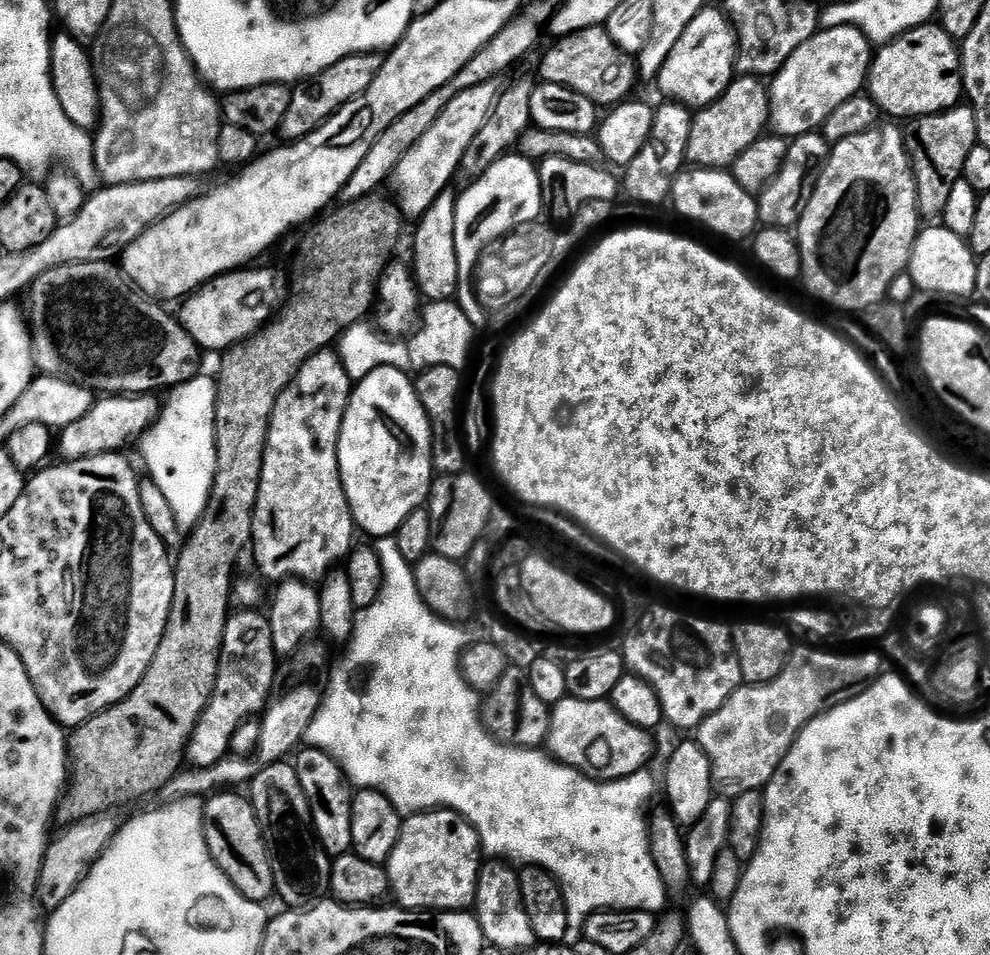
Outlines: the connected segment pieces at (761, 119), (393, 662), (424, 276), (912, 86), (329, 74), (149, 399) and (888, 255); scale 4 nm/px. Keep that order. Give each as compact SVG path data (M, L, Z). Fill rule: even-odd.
M740 74L713 104L699 109L692 119L688 160L699 168L731 169L733 162L765 135L772 115L770 88L759 75Z
M380 538L375 541L374 547L378 558L382 562L382 574L384 575L384 588L369 608L359 609L356 613L356 629L350 642L350 652L346 656L344 668L340 668L332 676L332 685L327 685L324 693L324 704L318 710L316 721L308 727L306 744L309 748L317 748L326 754L330 754L340 764L340 769L357 789L374 788L381 792L401 814L415 814L429 810L451 810L459 812L475 826L480 834L480 846L489 857L500 862L515 862L520 866L535 866L544 868L555 876L560 883L560 889L564 892L564 899L568 902L568 931L572 934L580 934L584 931L584 924L596 912L605 912L607 908L637 908L643 912L660 914L664 903L670 900L668 887L662 882L662 874L654 860L652 853L652 838L650 835L650 816L644 813L652 795L656 792L656 780L651 776L651 771L636 772L624 780L597 780L577 768L568 768L558 760L553 760L551 755L531 748L517 748L510 744L501 744L492 739L482 719L481 697L462 678L460 669L460 656L470 643L468 632L459 623L445 620L428 609L426 601L420 597L420 591L416 585L416 573L413 565L402 558L402 550L398 550L398 542L395 538Z
M455 191L444 192L417 223L412 272L419 293L430 302L453 301L459 295L458 256L454 241L456 197Z
M936 22L919 24L902 33L873 55L866 92L888 118L919 118L957 107L965 95L962 52L957 41Z
M359 52L342 58L342 62L334 62L334 66L313 76L311 80L297 83L292 88L290 110L286 112L279 135L291 142L309 136L315 128L321 128L342 105L358 98L370 86L370 82L378 78L378 70L382 70L384 59L380 52Z
M125 394L111 398L100 398L93 403L92 409L78 422L59 429L58 452L65 461L85 460L91 456L107 456L125 451L127 444L135 445L154 424L162 412L162 405L152 394Z
M880 122L876 127L866 130L862 134L854 134L854 138L846 138L831 145L828 153L828 164L822 170L818 182L814 186L814 194L806 206L798 225L798 243L800 246L800 266L802 269L802 284L808 287L812 296L817 296L824 304L832 308L841 308L844 312L863 313L864 309L881 303L887 297L890 290L890 282L898 278L898 274L909 271L911 254L915 248L916 237L922 229L922 213L918 202L918 190L916 189L916 173L912 167L910 144L904 141L904 132L896 122Z

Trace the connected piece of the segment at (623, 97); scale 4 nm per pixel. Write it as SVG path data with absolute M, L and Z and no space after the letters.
M607 27L587 28L561 39L557 44L540 66L539 79L543 83L578 90L578 94L586 94L586 98L598 106L623 104L635 93L632 91L638 77L637 61L633 53L617 46Z

